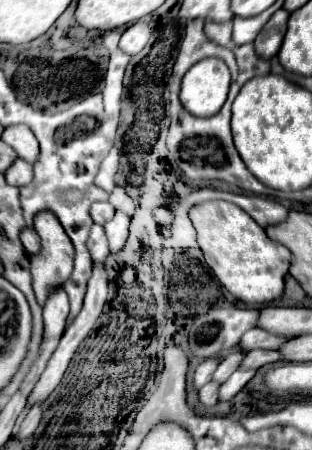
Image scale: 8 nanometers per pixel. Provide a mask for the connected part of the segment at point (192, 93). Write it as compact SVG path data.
M206 58L186 72L180 90L180 102L190 114L198 118L210 118L224 106L228 86L228 66L224 66L224 62L218 58Z

